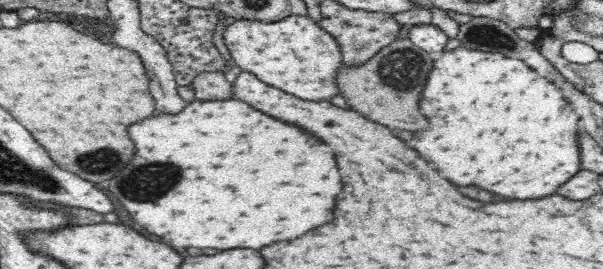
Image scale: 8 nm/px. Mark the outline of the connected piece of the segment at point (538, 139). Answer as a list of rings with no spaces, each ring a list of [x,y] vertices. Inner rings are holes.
[[[466,48],[443,51],[428,72],[420,96],[420,112],[426,116],[430,128],[416,130],[408,140],[408,146],[416,150],[432,170],[456,186],[476,186],[508,200],[536,200],[552,196],[556,188],[578,172],[580,156],[576,130],[582,129],[578,116],[570,104],[562,100],[560,90],[536,72],[530,72],[518,60]]]

